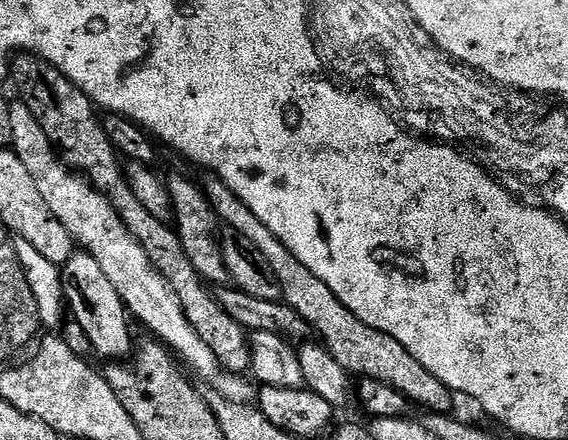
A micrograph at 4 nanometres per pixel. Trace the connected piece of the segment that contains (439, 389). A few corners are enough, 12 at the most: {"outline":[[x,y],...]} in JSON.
{"outline":[[216,176],[219,222],[268,259],[282,300],[351,378],[431,414],[454,390],[368,327]]}

